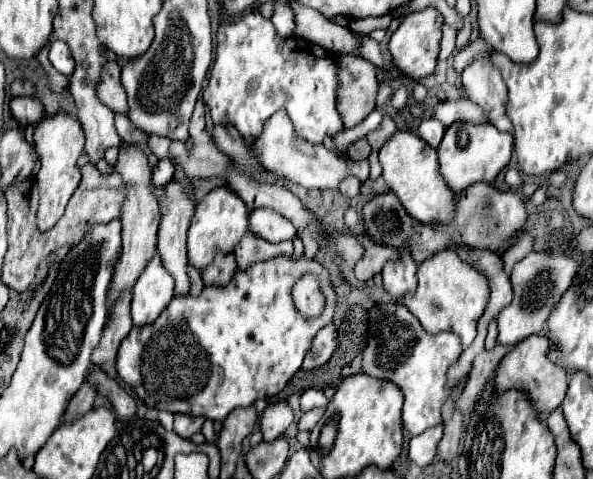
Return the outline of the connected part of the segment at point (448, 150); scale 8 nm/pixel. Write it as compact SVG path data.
M453 122L437 148L439 154L439 174L445 180L447 188L455 194L461 194L467 186L475 182L493 182L497 174L509 164L513 154L513 136L509 132L497 130L493 124L469 124Z

